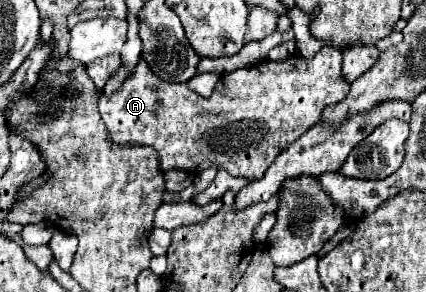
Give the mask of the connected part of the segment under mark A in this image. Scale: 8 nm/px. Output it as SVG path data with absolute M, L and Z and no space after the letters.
M324 46L314 58L290 56L290 60L284 62L262 62L252 68L224 74L218 80L212 96L202 98L186 84L170 84L160 80L152 74L144 58L140 58L130 76L112 96L100 96L98 108L104 124L108 126L112 142L152 146L160 154L164 172L178 168L190 174L200 174L202 170L216 166L236 178L260 180L260 176L264 176L266 168L284 148L288 148L294 140L298 140L304 132L320 122L324 108L338 104L348 96L350 84L340 76L340 68L342 52L338 48Z

